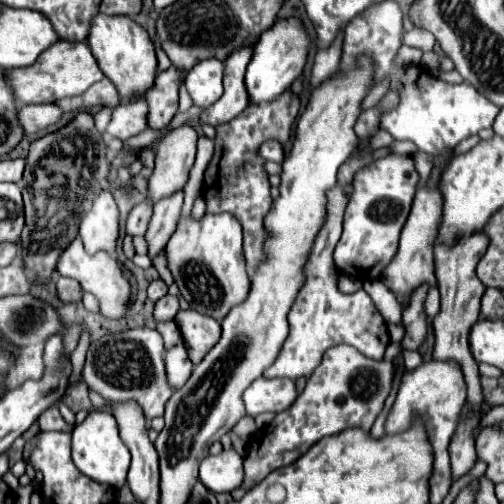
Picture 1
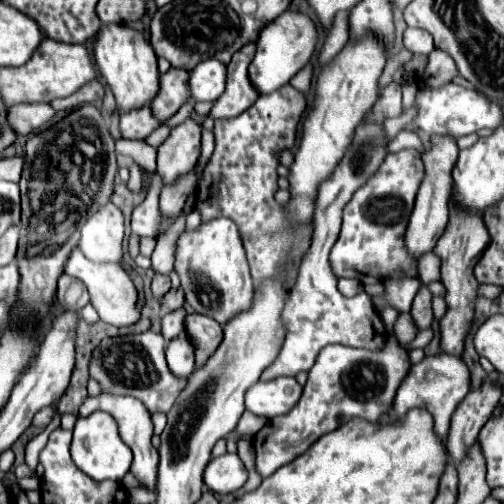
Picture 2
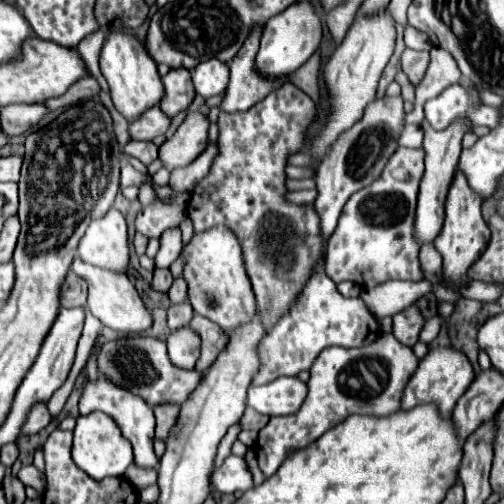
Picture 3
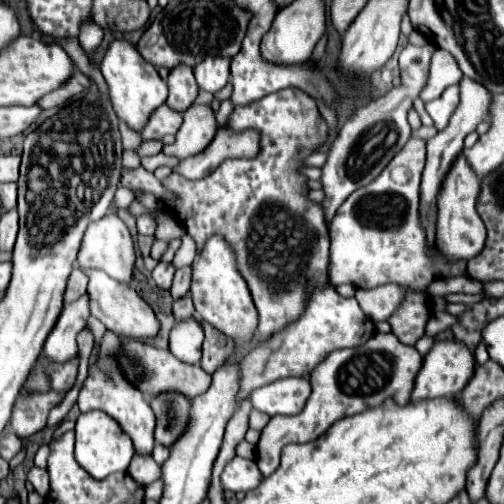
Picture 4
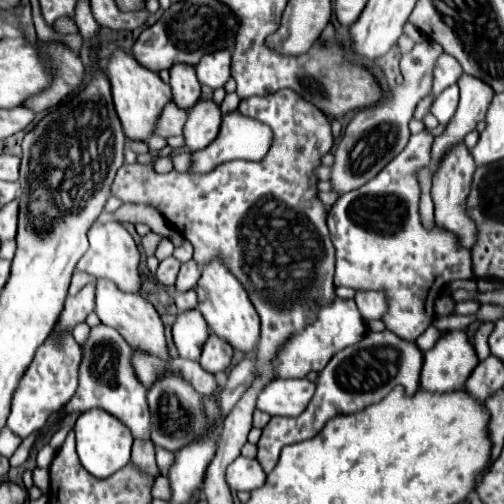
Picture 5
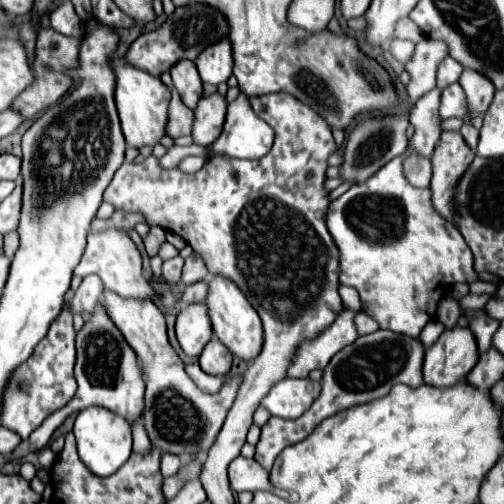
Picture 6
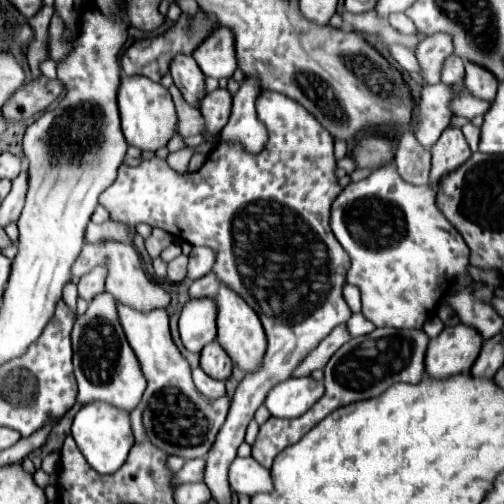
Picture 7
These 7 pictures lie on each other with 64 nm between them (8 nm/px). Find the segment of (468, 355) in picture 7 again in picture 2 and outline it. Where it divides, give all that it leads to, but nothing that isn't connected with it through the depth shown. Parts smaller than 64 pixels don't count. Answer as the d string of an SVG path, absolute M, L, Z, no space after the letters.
M448 354L426 356L420 364L414 364L408 376L404 378L398 396L394 400L394 414L396 418L402 418L410 408L424 406L424 410L428 410L434 416L436 432L440 434L440 438L446 438L450 428L450 418L468 392L470 392L470 370L464 364L464 360L460 360L460 356L448 356Z

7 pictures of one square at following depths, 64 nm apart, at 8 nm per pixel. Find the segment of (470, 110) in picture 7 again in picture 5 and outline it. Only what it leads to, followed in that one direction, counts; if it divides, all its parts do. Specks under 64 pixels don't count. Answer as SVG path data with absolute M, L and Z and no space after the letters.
M458 84L448 86L432 104L432 114L438 118L440 124L448 124L448 120L454 116L458 104Z

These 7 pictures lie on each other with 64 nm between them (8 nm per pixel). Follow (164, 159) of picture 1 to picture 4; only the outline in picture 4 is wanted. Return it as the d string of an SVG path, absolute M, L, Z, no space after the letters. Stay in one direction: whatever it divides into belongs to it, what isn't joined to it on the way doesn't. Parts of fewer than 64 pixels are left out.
M192 104L184 112L182 128L176 134L176 142L164 146L164 154L178 156L180 160L202 152L216 134L216 114L210 106Z

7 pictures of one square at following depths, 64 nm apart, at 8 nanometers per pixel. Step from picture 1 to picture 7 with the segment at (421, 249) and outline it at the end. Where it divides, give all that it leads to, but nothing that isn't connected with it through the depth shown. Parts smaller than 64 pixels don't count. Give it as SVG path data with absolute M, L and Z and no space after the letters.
M464 60L464 64L466 64L464 84L472 92L472 96L494 100L498 88L496 76L492 76L492 72L484 72L484 68L476 68L476 64L468 64L468 60Z

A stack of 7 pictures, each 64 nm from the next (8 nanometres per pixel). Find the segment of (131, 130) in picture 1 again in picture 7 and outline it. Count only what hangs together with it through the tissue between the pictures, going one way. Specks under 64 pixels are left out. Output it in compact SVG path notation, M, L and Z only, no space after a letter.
M172 84L170 94L178 112L178 134L180 136L198 136L204 132L204 118L200 116L200 108L192 108L180 94L180 90Z

